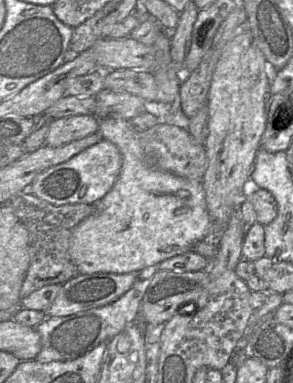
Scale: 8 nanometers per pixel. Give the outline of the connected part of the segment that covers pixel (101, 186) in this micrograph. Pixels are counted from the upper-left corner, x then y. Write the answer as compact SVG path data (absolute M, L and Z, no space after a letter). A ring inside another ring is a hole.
M102 139L66 162L37 175L28 191L54 205L96 204L114 186L122 167L122 154L109 140Z

